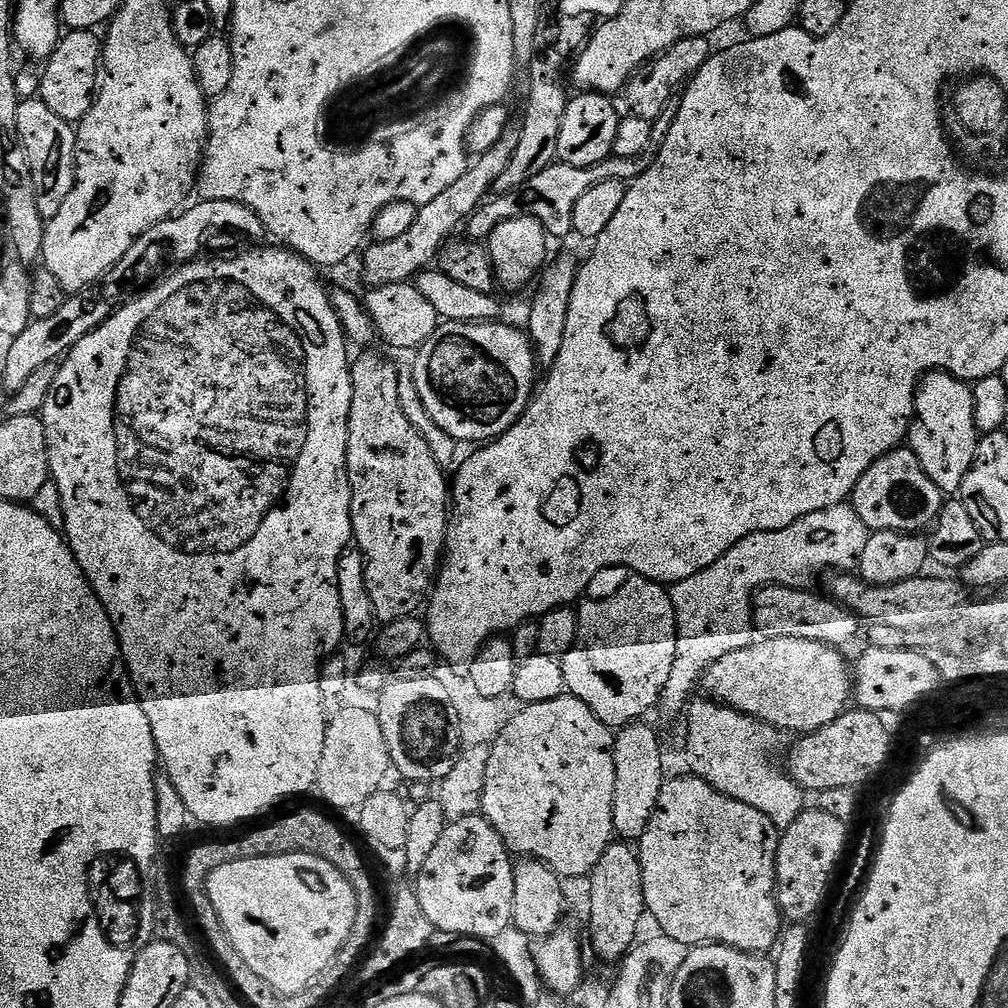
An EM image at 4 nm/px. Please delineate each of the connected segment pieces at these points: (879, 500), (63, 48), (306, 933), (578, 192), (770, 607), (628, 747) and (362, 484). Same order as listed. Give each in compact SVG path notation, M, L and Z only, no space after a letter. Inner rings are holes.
M901 446L878 458L852 491L850 503L872 532L895 532L897 534L920 534L931 529L941 506L946 502L945 493L922 470L911 447Z
M92 30L69 31L43 65L45 68L40 76L38 96L46 106L50 106L50 110L54 110L54 114L58 114L58 118L80 122L90 110L102 72L102 44L98 36L96 40L96 35Z
M309 852L226 862L226 866L218 866L212 871L206 885L206 891L208 900L214 906L234 950L238 950L238 954L242 954L246 966L250 966L250 970L254 970L254 974L258 974L258 978L262 978L262 982L266 982L273 990L282 993L283 996L297 996L302 990L312 987L317 980L327 973L328 968L335 962L336 956L342 950L342 946L350 938L350 934L354 930L354 918L360 909L360 901L356 898L356 891L352 888L351 882L344 877L344 874L337 870L329 860L324 860L321 856L312 856Z
M676 98L666 102L662 114L658 114L658 118L653 123L650 146L646 146L646 150L641 156L635 156L633 160L627 160L626 158L618 158L611 155L608 159L603 160L601 164L595 164L589 168L579 168L578 166L570 166L569 164L561 164L559 162L551 164L546 170L542 170L542 174L530 178L530 182L522 185L519 191L501 191L499 193L501 196L497 200L492 198L481 204L468 220L466 225L467 239L473 242L487 241L488 235L502 222L522 215L522 209L530 218L534 218L544 227L549 237L571 237L573 235L572 219L574 218L574 206L578 204L578 198L582 198L582 194L586 194L586 190L590 190L590 186L598 186L598 182L606 182L607 180L631 182L637 176L643 174L654 162L654 158L660 149L660 144L666 142L666 134L670 134L670 126L674 126L674 118L678 114L679 105L680 101Z
M771 584L761 588L752 598L752 626L763 639L804 638L806 642L829 644L832 648L843 649L856 636L857 617L847 608L841 608L827 595L815 596L804 592L803 587L788 587Z
M648 722L629 724L617 731L614 736L614 833L621 841L636 842L654 810L658 806L658 794L666 779L664 754L660 750L660 740Z
M372 350L365 351L360 357L353 359L350 364L352 374L352 401L350 402L350 422L348 423L348 481L352 487L352 535L355 547L364 556L364 574L366 590L370 594L370 602L374 602L374 614L381 625L389 624L413 615L416 607L425 603L426 597L434 587L438 569L444 554L444 540L448 537L448 517L450 515L450 484L446 479L445 469L434 462L434 454L415 426L406 418L402 406L398 402L398 378L400 372L384 356L375 356Z

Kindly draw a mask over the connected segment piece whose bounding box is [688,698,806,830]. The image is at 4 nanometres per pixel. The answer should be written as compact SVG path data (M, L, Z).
M699 698L688 708L688 764L691 775L700 776L707 784L714 786L722 794L734 798L738 802L746 802L746 806L754 806L754 810L762 810L766 818L777 830L783 830L790 826L800 812L806 808L806 793L793 782L787 771L776 761L776 755L785 751L782 733L778 728L756 720L753 716L744 716L728 708L724 704L715 704L707 698Z

